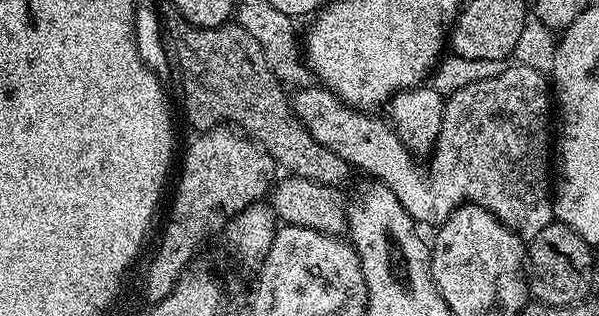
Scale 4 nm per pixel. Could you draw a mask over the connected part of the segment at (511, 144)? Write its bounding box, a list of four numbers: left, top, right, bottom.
[291,63,554,239]

